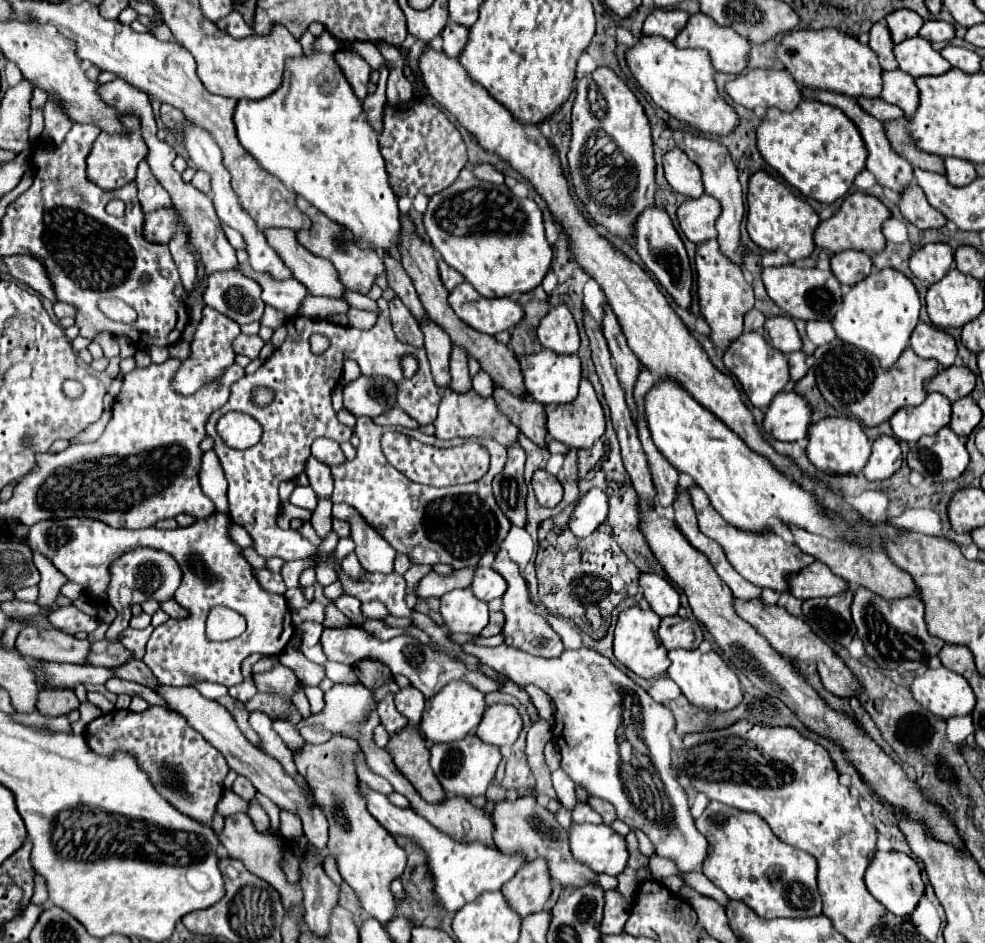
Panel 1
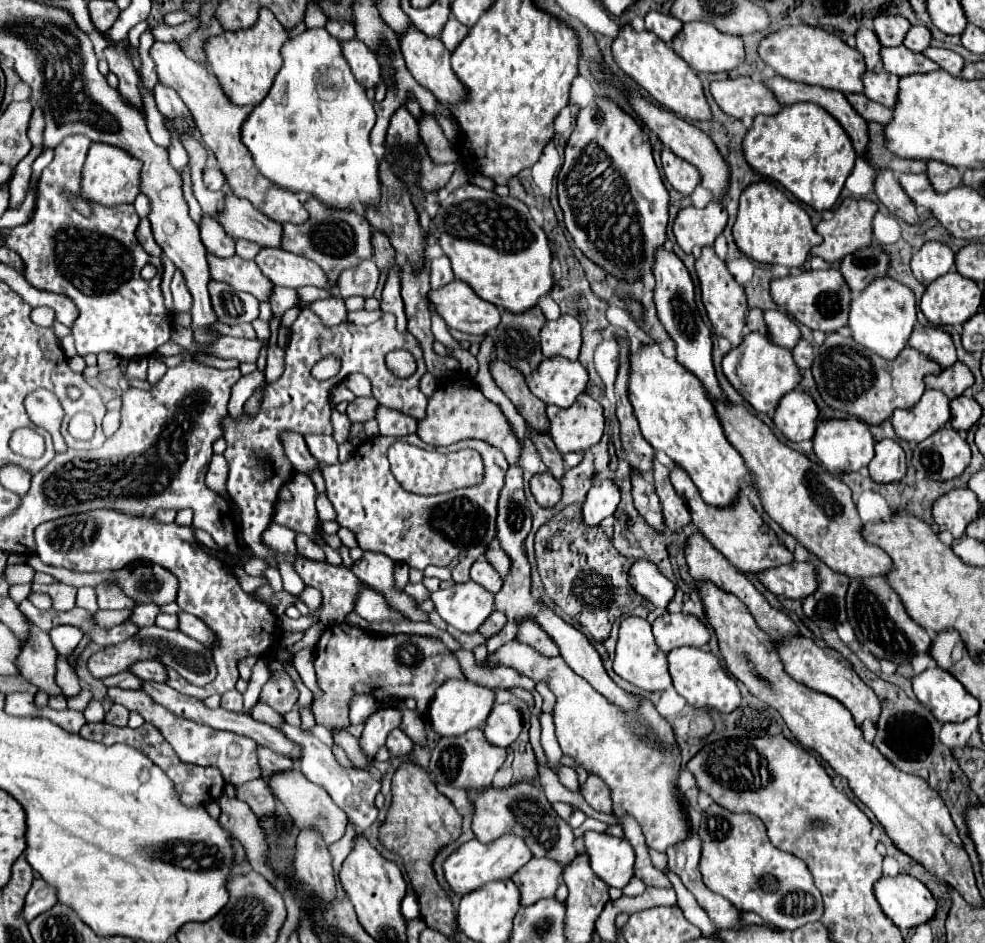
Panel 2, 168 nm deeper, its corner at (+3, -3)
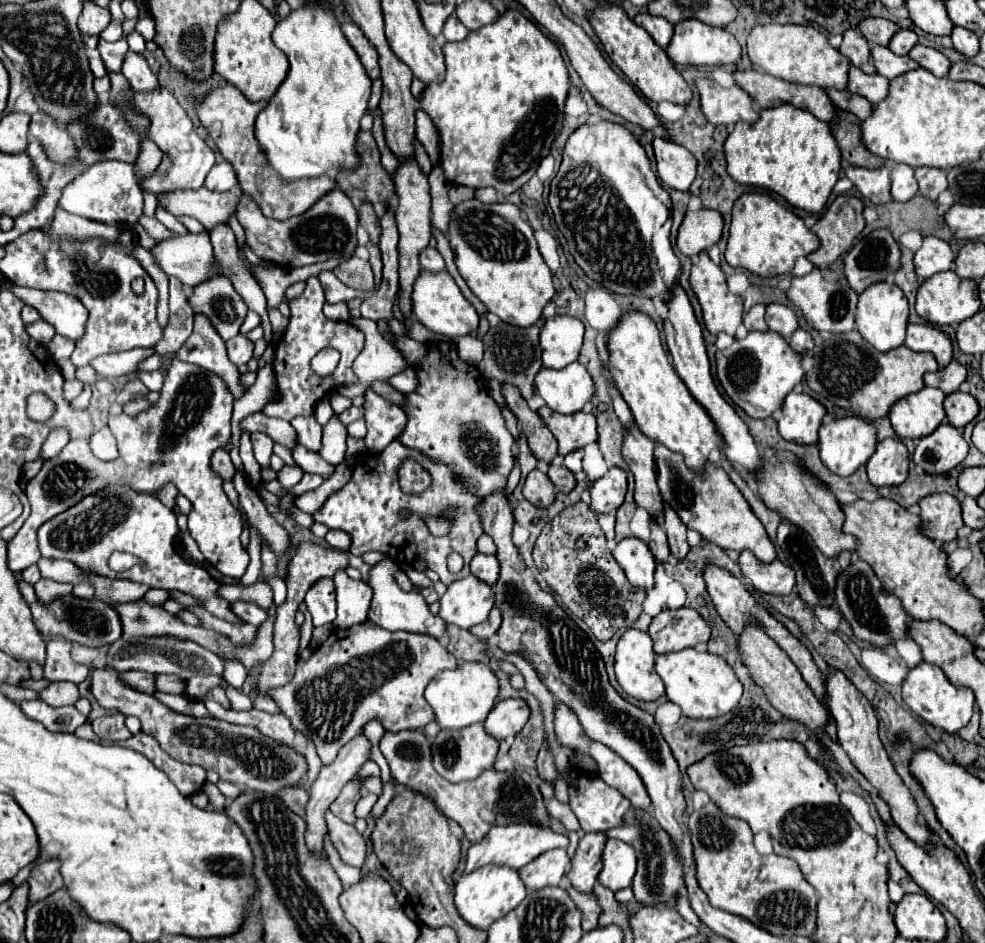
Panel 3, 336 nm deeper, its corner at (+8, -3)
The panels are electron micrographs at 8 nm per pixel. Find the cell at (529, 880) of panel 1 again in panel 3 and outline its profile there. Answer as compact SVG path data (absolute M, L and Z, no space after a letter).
M550 849L536 857L536 861L530 861L520 869L520 877L528 891L538 891L546 885L558 885L560 879L566 873L570 859L566 855L566 849Z

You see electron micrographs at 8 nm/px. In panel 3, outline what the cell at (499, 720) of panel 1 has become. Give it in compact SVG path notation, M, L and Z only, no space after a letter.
M514 697L502 699L488 713L484 727L490 735L494 735L496 739L502 741L510 735L516 735L528 721L528 717L530 717L530 709L524 699L520 699L520 697L518 699L514 699Z

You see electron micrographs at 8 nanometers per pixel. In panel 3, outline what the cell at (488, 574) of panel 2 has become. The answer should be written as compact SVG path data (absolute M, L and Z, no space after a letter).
M476 553L470 563L470 569L472 569L472 575L476 575L488 585L494 585L498 579L498 559L494 555Z

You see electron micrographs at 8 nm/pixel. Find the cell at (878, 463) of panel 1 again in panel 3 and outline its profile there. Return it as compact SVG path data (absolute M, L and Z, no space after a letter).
M884 439L878 443L876 453L866 463L868 479L876 487L894 487L908 477L908 449L900 439Z

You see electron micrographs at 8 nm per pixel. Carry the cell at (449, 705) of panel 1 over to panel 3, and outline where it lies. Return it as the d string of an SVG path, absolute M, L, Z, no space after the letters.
M462 663L452 671L442 671L426 687L426 701L436 713L436 721L442 729L464 729L472 723L484 721L498 697L498 679L494 671L484 663Z

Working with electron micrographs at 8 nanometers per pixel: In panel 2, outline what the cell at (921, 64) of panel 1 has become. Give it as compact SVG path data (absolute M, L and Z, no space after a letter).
M903 45L883 47L881 49L881 59L883 59L885 71L895 73L899 77L913 75L913 73L929 73L929 71L939 69L939 65L929 61L923 53L913 53L911 49L905 49Z

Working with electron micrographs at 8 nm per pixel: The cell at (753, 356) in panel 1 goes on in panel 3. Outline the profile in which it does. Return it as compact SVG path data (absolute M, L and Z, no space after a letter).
M750 331L744 339L734 339L730 347L716 353L716 367L718 381L728 397L754 419L766 419L780 409L784 397L804 377L800 355L794 353L788 341L774 331Z

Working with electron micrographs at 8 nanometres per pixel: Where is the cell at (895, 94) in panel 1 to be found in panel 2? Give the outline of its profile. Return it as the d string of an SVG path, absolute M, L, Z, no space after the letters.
M887 71L881 73L865 73L863 75L865 95L871 101L877 101L889 109L897 105L897 93L899 93L899 77Z

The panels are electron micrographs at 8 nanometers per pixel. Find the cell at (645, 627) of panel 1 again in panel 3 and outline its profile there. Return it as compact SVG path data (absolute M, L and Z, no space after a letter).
M628 629L616 647L616 679L620 687L638 701L658 701L664 695L664 683L654 671L656 653L648 633Z

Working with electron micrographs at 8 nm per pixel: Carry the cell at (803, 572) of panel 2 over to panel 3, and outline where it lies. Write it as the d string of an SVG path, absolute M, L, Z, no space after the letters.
M744 549L738 557L738 565L742 575L748 577L756 591L770 593L770 595L788 595L794 587L794 571L784 565L782 561L774 559L772 563L758 561L748 549Z

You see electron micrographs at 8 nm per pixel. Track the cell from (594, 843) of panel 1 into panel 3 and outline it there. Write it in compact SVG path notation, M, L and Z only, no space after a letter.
M608 839L602 853L602 861L604 869L598 875L598 881L604 887L620 891L632 885L632 877L636 873L636 853L630 845L616 839Z

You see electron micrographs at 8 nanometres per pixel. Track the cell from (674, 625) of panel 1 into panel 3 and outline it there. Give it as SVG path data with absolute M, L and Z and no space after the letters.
M688 607L662 611L652 619L648 633L654 641L656 653L682 651L710 639L710 627L706 621L700 617L700 613Z

